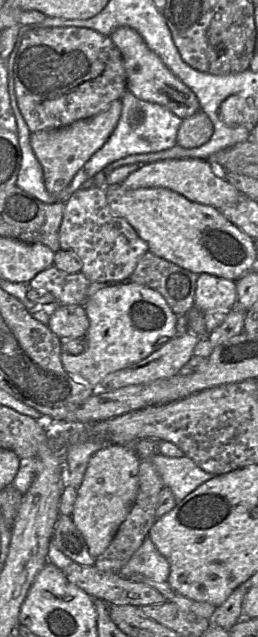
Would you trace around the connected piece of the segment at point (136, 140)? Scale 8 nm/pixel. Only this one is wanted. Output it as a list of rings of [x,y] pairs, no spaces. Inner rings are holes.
[[[126,92],[120,99],[122,102],[121,115],[113,133],[82,168],[87,179],[92,178],[111,163],[122,158],[163,151],[177,145],[177,132],[182,120],[158,104],[136,99],[132,93],[128,95],[129,100]]]

